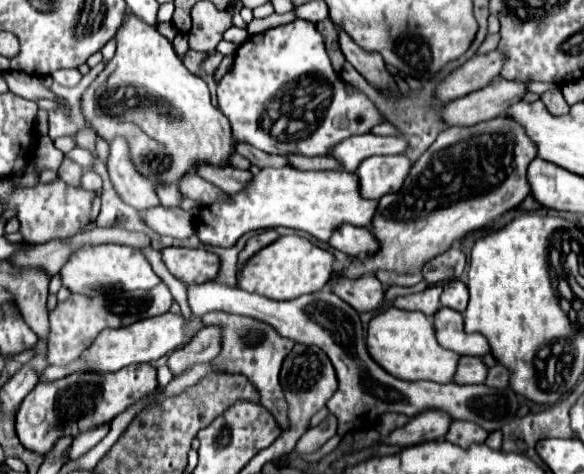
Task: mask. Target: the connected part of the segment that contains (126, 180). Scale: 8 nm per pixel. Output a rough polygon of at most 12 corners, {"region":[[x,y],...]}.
{"region":[[123,136],[109,142],[107,168],[123,202],[157,206],[157,194],[133,164]]}

